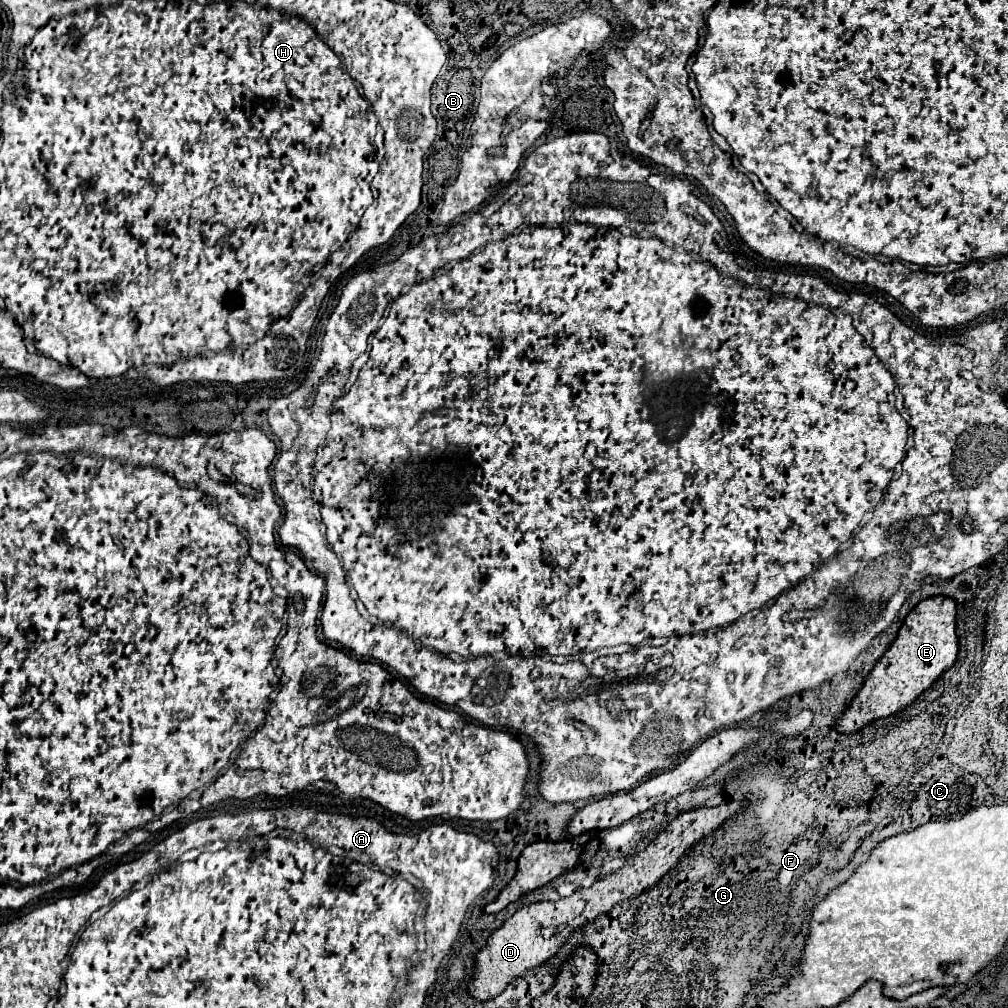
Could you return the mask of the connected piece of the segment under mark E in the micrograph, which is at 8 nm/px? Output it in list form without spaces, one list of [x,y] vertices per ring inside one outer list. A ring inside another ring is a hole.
[[[929,597],[925,601],[921,601],[905,619],[905,623],[901,625],[895,641],[891,643],[891,647],[883,653],[883,657],[875,663],[875,667],[869,671],[865,683],[859,687],[855,699],[849,703],[849,707],[845,709],[845,713],[839,717],[839,731],[845,733],[855,733],[857,729],[861,729],[865,723],[879,719],[881,715],[891,715],[901,711],[903,707],[907,707],[911,701],[917,699],[917,695],[921,695],[945,669],[949,669],[955,659],[957,659],[957,633],[955,633],[955,611],[957,611],[957,603],[953,603],[953,599],[949,597]]]

